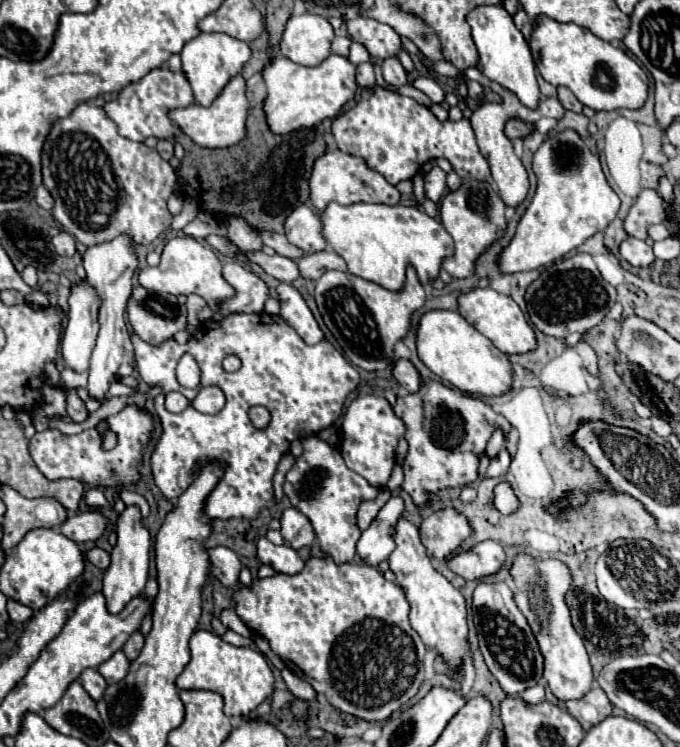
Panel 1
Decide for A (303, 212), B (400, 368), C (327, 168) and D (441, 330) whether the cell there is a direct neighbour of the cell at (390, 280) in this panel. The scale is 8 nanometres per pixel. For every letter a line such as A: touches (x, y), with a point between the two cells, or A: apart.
A: touches (322, 232)
B: apart
C: touches (358, 202)
D: apart

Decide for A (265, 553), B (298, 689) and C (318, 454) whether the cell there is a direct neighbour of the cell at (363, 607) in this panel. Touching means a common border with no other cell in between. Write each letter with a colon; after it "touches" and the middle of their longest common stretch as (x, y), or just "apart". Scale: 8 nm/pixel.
A: touches (296, 572)
B: touches (302, 679)
C: touches (337, 561)

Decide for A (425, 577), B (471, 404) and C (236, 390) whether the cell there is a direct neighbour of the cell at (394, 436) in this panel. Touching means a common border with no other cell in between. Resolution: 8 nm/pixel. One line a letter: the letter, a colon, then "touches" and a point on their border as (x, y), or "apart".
A: apart
B: touches (402, 421)
C: touches (344, 408)

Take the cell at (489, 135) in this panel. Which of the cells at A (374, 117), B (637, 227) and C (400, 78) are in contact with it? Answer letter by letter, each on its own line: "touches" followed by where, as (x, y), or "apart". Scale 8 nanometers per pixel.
A: touches (479, 149)
B: apart
C: apart

